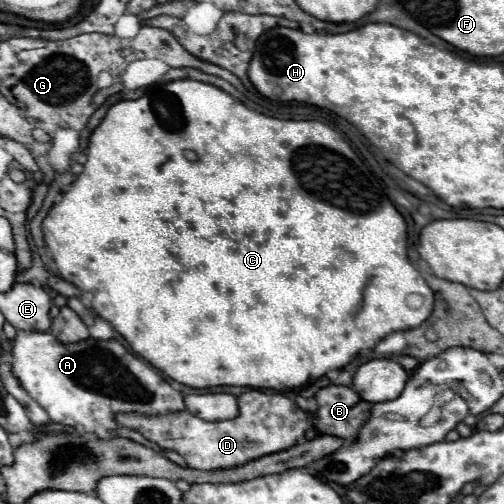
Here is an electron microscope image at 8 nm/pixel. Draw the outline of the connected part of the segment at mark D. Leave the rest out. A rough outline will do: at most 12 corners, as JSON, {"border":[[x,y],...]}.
{"border":[[246,390],[238,416],[116,414],[188,468],[234,468],[288,450],[310,416],[284,394]]}

